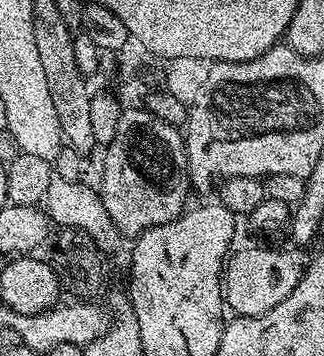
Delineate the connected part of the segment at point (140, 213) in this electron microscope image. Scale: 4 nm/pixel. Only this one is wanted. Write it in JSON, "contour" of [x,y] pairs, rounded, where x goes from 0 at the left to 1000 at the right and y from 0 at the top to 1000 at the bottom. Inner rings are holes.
{"contour":[[[448,303],[380,306],[367,348],[364,376],[321,421],[309,548],[367,652],[380,663],[423,663],[460,635],[543,618],[577,587],[574,542],[590,542],[593,525],[574,475],[574,404],[552,357],[491,348]],[[423,354],[466,354],[478,365],[448,376]]]}

